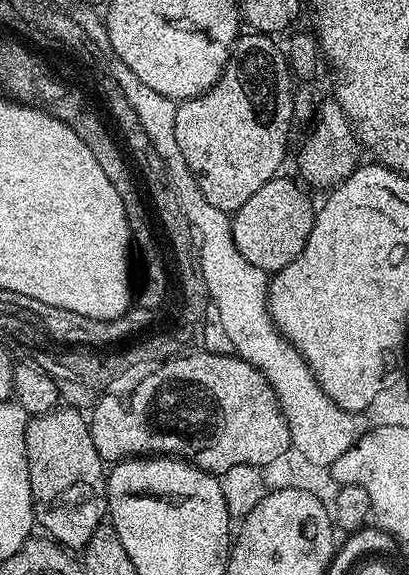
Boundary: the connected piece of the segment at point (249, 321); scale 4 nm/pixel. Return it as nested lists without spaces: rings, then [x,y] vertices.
[[[124,63],[111,65],[110,78],[118,88],[121,98],[129,105],[134,105],[135,112],[139,111],[140,119],[147,132],[150,132],[150,137],[155,140],[159,153],[167,159],[168,171],[174,180],[175,191],[182,200],[183,210],[187,211],[187,215],[203,230],[203,268],[223,313],[223,326],[227,327],[227,333],[235,340],[239,351],[242,351],[247,359],[251,359],[252,366],[262,372],[269,381],[289,425],[292,448],[309,457],[309,461],[314,463],[335,463],[337,457],[345,453],[345,449],[354,447],[355,442],[363,436],[364,416],[354,411],[343,411],[323,392],[321,385],[315,380],[315,374],[303,360],[303,354],[296,347],[292,347],[290,339],[285,338],[283,332],[275,326],[271,310],[267,308],[268,272],[249,265],[249,261],[241,257],[233,241],[231,215],[217,209],[217,205],[209,205],[209,201],[205,201],[205,193],[201,193],[197,177],[193,177],[185,156],[180,155],[179,147],[176,147],[176,100],[149,89],[149,85],[145,85],[145,81],[141,81],[141,77],[137,77],[137,73],[133,73],[133,69],[129,69],[129,65]]]

